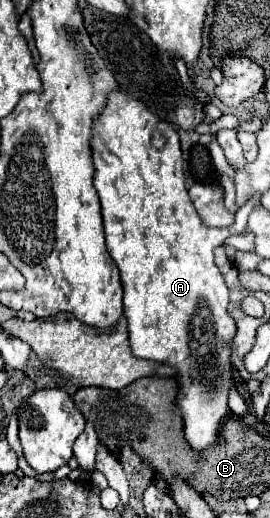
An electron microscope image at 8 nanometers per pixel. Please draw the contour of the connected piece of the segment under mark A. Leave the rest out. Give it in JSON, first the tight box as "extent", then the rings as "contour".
{"extent":[92,89,253,451],"contour":[[[118,89],[108,93],[108,103],[104,107],[104,111],[100,113],[100,117],[94,119],[92,125],[92,163],[94,163],[94,187],[100,195],[100,203],[102,203],[102,217],[104,217],[104,235],[106,235],[106,247],[116,263],[116,267],[120,269],[120,279],[122,279],[122,289],[124,289],[124,315],[128,319],[128,333],[130,333],[130,347],[132,353],[136,357],[144,357],[144,359],[154,359],[158,363],[166,363],[172,365],[174,369],[178,369],[178,379],[180,379],[180,393],[178,393],[178,407],[182,411],[182,419],[184,419],[184,435],[186,441],[192,445],[194,451],[202,451],[208,445],[218,441],[218,433],[220,433],[220,425],[222,421],[228,417],[230,409],[228,409],[228,391],[234,387],[234,379],[232,379],[232,363],[230,363],[230,339],[236,333],[236,323],[234,319],[228,315],[226,307],[228,307],[228,287],[218,271],[218,267],[214,265],[214,247],[222,245],[224,239],[228,236],[238,235],[243,233],[247,226],[248,217],[253,209],[252,203],[248,202],[236,212],[235,223],[230,229],[218,229],[218,227],[206,227],[202,223],[202,219],[198,217],[190,197],[188,197],[188,189],[184,183],[184,173],[182,173],[182,151],[180,151],[180,139],[178,139],[178,131],[158,119],[154,113],[150,113],[150,109],[146,109],[146,105],[142,101],[138,101],[136,97],[132,97],[130,93]]]}

